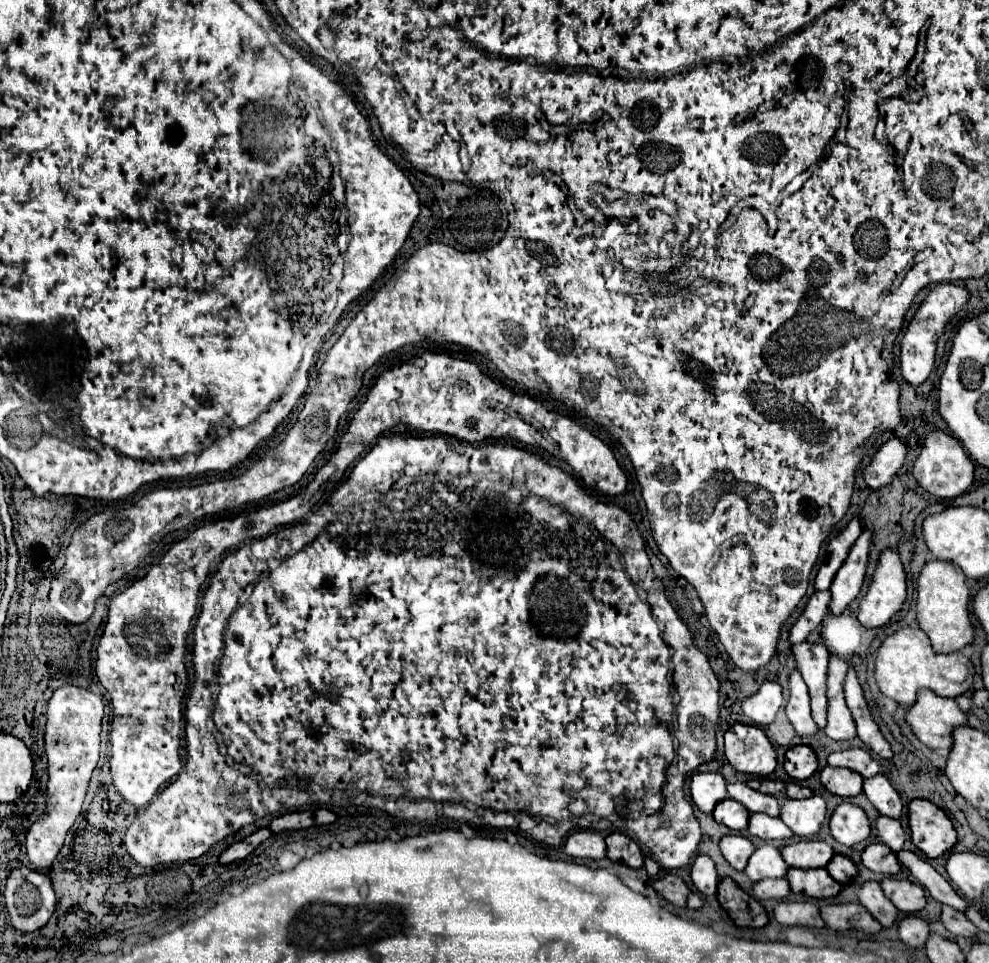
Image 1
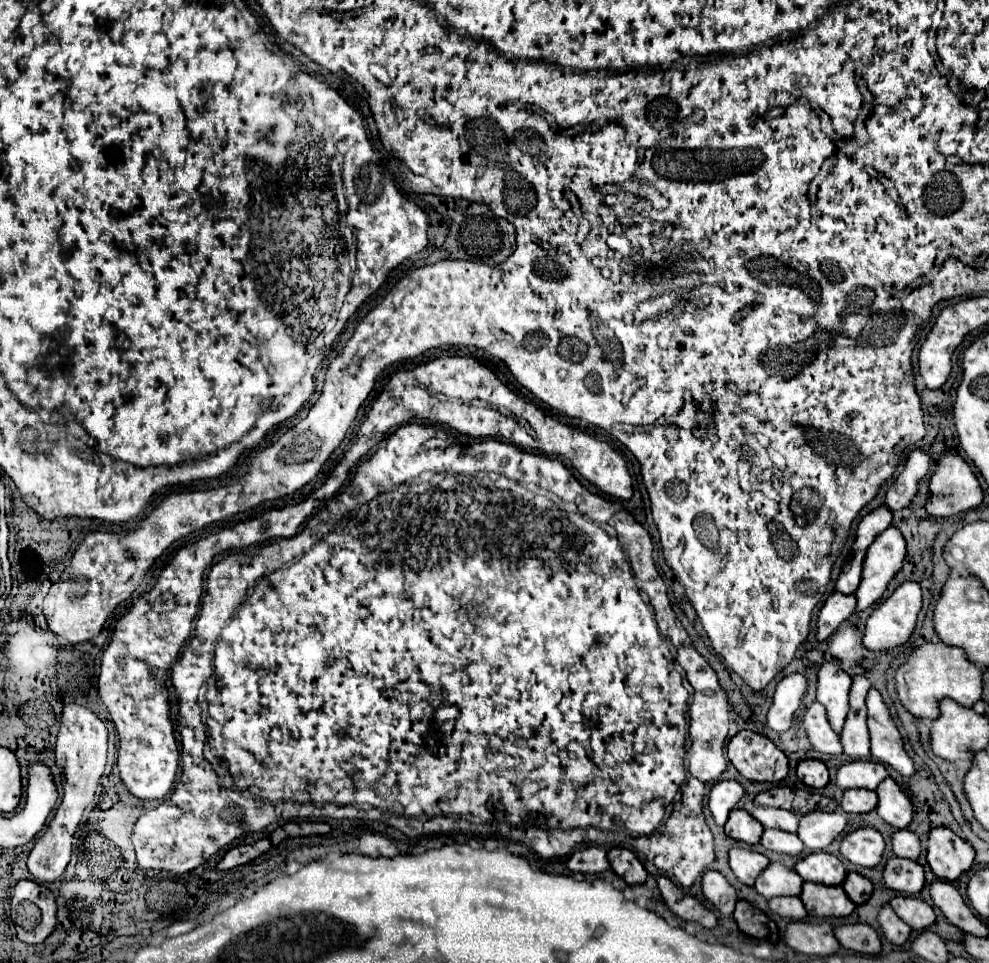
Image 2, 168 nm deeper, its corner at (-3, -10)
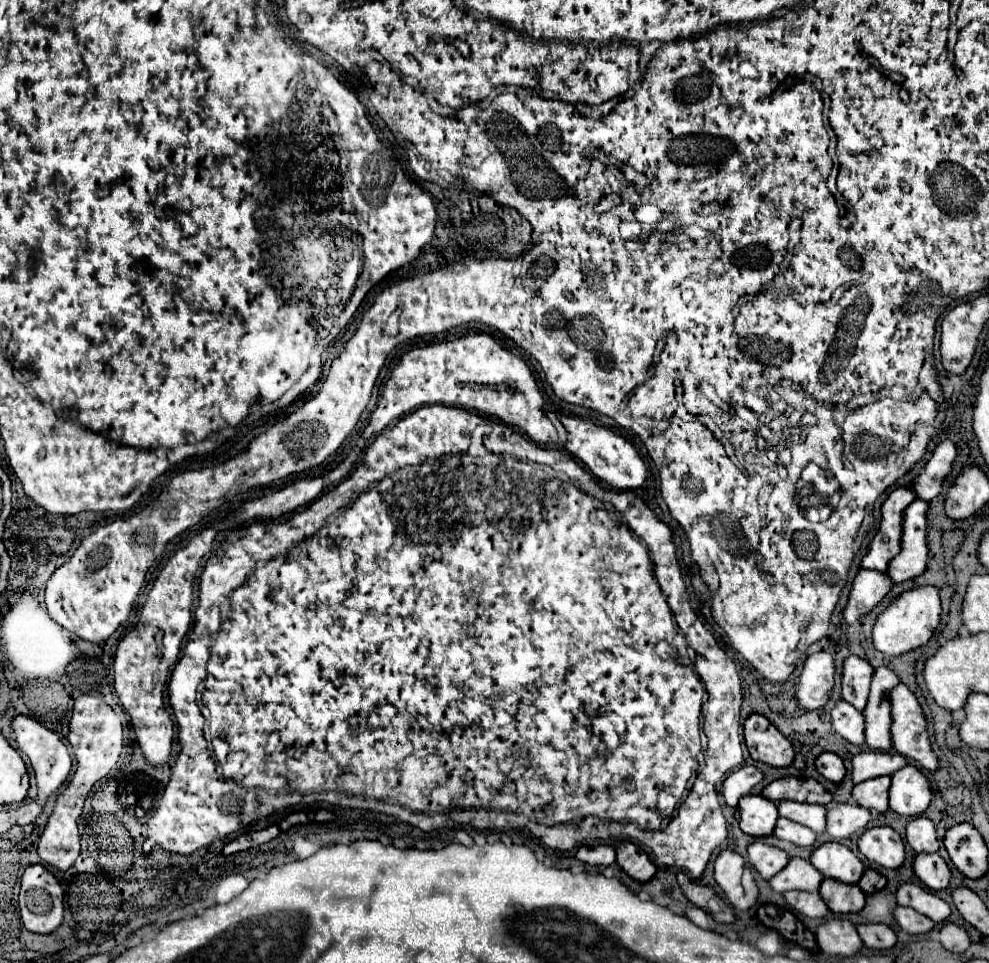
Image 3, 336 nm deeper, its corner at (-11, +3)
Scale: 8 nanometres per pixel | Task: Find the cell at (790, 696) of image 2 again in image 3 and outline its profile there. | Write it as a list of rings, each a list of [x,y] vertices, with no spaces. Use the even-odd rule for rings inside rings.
[[[821,651],[807,657],[797,683],[795,699],[803,709],[821,709],[835,687],[835,659],[831,653]]]

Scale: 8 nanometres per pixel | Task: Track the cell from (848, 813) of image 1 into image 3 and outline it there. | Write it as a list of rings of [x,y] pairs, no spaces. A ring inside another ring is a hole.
[[[891,827],[867,829],[859,839],[859,851],[885,869],[899,869],[905,863],[905,845]]]

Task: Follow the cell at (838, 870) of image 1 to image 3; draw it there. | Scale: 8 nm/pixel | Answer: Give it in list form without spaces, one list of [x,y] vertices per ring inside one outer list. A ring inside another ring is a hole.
[[[867,869],[857,885],[859,885],[865,893],[877,893],[877,891],[881,891],[881,889],[885,887],[885,883],[887,883],[887,881],[885,881],[885,877],[883,877],[881,873],[877,873],[877,871],[873,871],[873,869]]]

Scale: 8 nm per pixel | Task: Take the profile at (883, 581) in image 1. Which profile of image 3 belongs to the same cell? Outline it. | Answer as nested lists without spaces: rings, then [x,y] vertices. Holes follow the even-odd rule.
[[[925,585],[905,591],[879,615],[873,627],[873,645],[885,655],[909,653],[929,643],[929,639],[933,637],[939,625],[939,617],[941,617],[941,601],[939,601],[939,591],[935,587]]]

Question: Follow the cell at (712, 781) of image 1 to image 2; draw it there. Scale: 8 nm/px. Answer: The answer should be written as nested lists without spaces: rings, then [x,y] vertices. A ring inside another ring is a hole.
[[[725,780],[725,782],[717,782],[711,792],[709,792],[709,802],[707,808],[711,810],[715,822],[719,826],[723,826],[727,822],[729,812],[735,808],[735,804],[739,802],[739,798],[743,796],[743,788],[739,782],[735,780]]]

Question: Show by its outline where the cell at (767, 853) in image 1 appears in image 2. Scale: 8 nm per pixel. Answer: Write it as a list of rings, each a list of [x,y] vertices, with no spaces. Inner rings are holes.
[[[771,862],[755,880],[755,890],[763,898],[775,898],[775,896],[799,896],[801,892],[801,876],[785,868],[779,862]]]

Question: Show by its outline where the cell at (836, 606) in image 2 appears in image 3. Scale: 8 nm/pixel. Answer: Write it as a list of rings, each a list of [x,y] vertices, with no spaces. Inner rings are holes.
[[[859,571],[853,583],[853,589],[849,593],[847,607],[843,611],[843,617],[849,625],[853,625],[859,617],[869,613],[873,607],[877,607],[885,595],[893,589],[895,583],[891,583],[891,577],[881,571]]]

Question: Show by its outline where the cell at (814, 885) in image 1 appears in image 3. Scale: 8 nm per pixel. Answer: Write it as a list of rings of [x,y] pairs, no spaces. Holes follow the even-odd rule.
[[[825,879],[821,883],[819,893],[827,907],[839,915],[859,913],[865,907],[865,893],[859,889],[859,885],[847,885],[835,879]]]

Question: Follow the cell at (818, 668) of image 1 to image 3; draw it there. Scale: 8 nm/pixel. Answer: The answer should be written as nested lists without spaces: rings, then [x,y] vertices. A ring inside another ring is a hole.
[[[855,655],[847,657],[845,667],[843,667],[843,699],[859,711],[863,711],[863,707],[867,705],[873,673],[875,669],[865,659],[855,657]]]

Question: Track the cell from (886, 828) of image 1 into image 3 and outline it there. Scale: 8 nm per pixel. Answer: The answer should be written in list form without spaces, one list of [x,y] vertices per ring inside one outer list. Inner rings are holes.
[[[915,817],[907,825],[907,841],[917,853],[935,853],[939,849],[935,825],[927,817]]]

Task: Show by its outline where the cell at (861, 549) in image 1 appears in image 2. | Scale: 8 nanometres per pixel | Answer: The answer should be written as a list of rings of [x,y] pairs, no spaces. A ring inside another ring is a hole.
[[[889,526],[867,548],[863,560],[861,584],[855,592],[857,612],[869,608],[873,602],[877,602],[883,596],[893,574],[901,570],[903,558],[905,558],[905,540],[897,528]]]

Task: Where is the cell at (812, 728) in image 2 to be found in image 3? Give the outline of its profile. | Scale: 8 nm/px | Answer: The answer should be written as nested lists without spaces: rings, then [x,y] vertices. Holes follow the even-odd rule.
[[[839,701],[833,707],[831,719],[833,719],[833,731],[839,733],[841,737],[845,737],[849,743],[853,743],[853,745],[865,743],[863,713],[857,711],[855,707],[851,707],[847,701]]]

